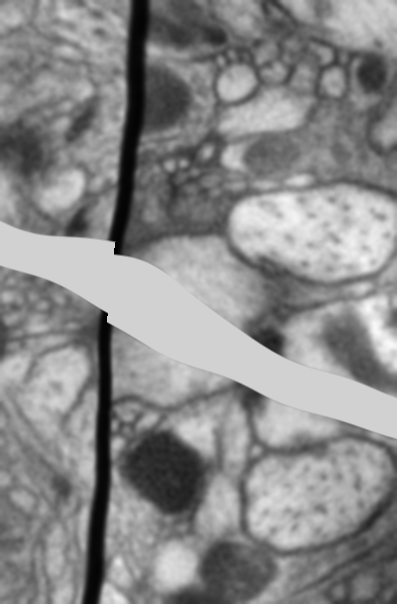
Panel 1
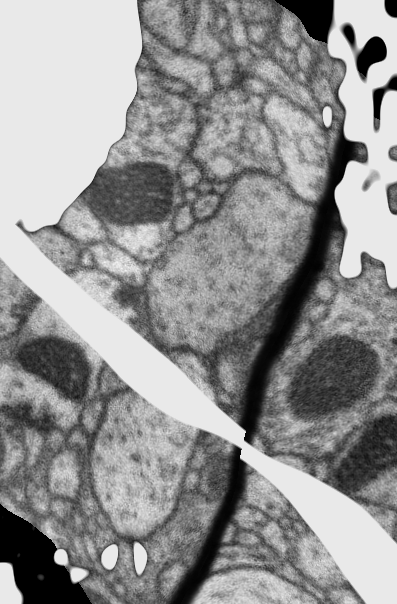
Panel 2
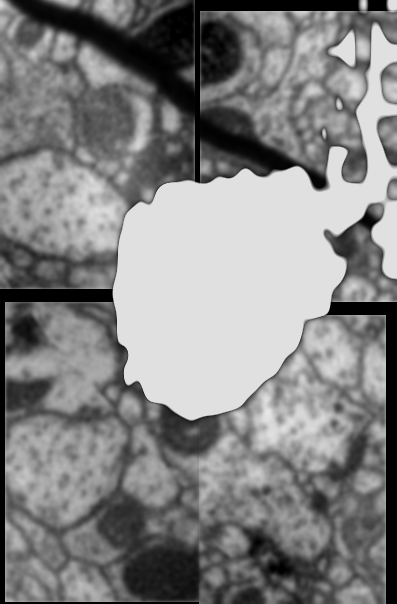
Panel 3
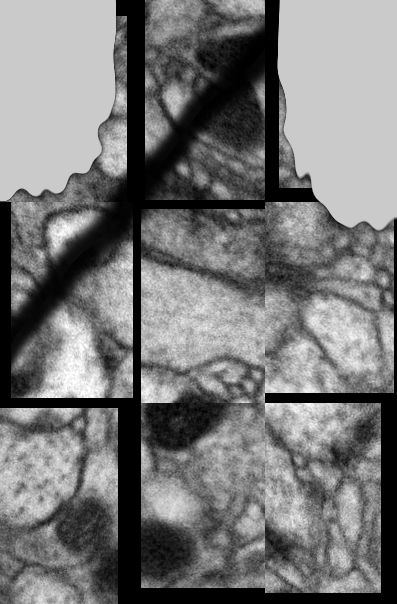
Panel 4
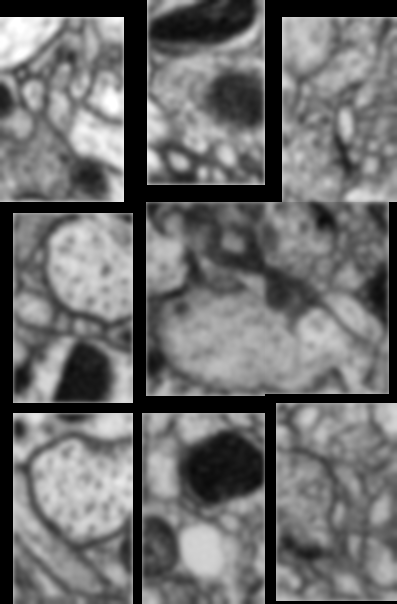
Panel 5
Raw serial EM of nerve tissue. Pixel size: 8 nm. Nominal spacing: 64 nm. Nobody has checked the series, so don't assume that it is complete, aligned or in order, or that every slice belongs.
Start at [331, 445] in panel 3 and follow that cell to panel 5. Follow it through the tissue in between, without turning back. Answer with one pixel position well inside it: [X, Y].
[339, 429]

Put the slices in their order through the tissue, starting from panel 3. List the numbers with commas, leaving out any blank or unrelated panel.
3, 4, 1, 2, 5

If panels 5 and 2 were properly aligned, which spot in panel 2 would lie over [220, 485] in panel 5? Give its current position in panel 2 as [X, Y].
[116, 181]

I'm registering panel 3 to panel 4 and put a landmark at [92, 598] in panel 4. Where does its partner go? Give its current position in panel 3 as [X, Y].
[127, 597]

